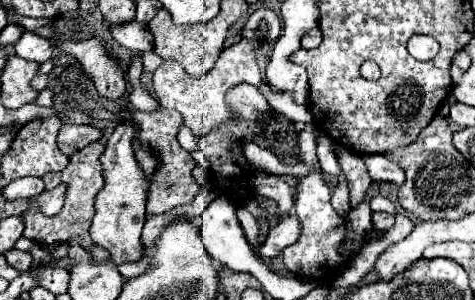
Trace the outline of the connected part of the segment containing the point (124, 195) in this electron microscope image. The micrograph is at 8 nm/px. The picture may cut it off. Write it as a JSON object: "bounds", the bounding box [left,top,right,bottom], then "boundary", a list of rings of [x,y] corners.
{"bounds":[89,114,149,266],"boundary":[[[131,114],[123,116],[121,124],[115,128],[111,138],[107,140],[107,148],[101,154],[105,186],[95,198],[95,216],[89,228],[91,240],[99,246],[105,246],[111,252],[111,259],[118,266],[127,262],[135,262],[143,256],[143,246],[139,244],[139,236],[145,224],[145,202],[147,202],[147,186],[149,180],[141,172],[141,166],[135,158],[133,138],[137,128]]]}

